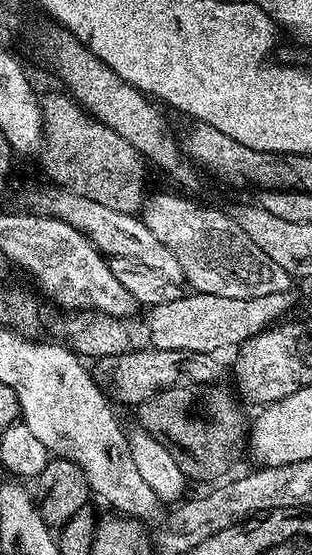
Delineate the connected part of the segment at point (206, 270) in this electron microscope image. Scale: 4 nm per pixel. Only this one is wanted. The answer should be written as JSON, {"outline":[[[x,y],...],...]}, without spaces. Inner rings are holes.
{"outline":[[[150,193],[139,211],[139,217],[147,224],[147,228],[151,228],[151,232],[155,232],[156,238],[175,255],[175,260],[179,260],[179,268],[183,268],[183,279],[186,283],[189,282],[190,291],[210,293],[214,296],[251,298],[276,292],[283,294],[291,288],[289,286],[293,284],[293,279],[290,275],[272,260],[267,252],[263,252],[263,248],[259,248],[259,244],[255,244],[251,236],[247,236],[247,232],[237,223],[232,213],[224,214],[213,206],[200,206],[189,199],[192,197],[177,194]]]}

